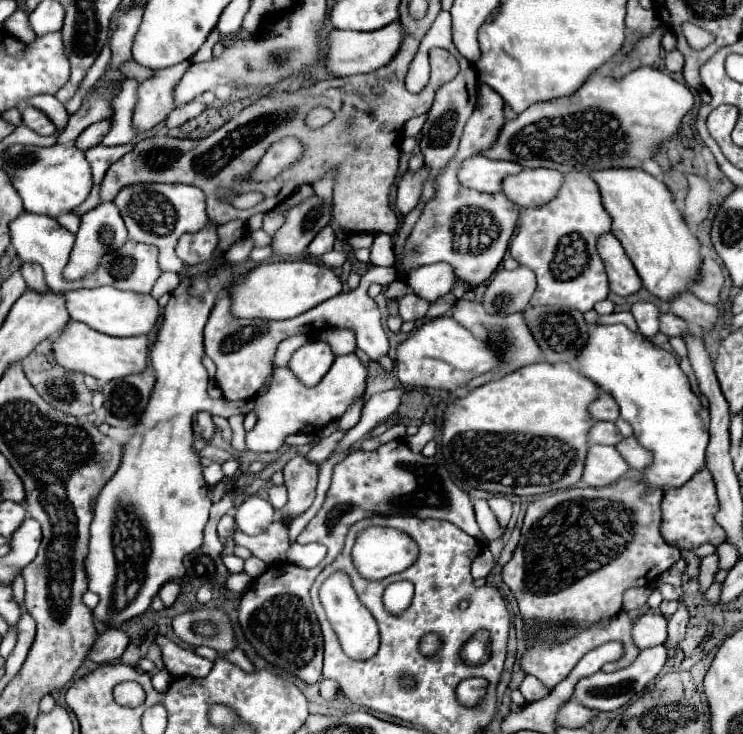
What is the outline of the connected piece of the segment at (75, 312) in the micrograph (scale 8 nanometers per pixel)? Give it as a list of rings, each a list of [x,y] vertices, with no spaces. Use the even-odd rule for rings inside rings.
[[[100,286],[100,288],[82,288],[66,292],[66,308],[70,312],[72,320],[84,322],[96,332],[108,334],[108,336],[140,336],[148,334],[158,318],[158,302],[150,294],[136,294],[136,292],[124,292],[112,286]]]

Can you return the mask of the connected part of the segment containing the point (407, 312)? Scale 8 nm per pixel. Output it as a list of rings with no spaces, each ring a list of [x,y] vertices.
[[[408,292],[406,296],[400,298],[400,318],[404,322],[416,322],[416,320],[422,320],[426,316],[430,308],[430,302],[416,296],[414,292]]]

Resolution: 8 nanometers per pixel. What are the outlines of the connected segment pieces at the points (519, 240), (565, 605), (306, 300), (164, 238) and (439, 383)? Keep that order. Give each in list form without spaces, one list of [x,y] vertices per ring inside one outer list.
[[[564,174],[564,186],[552,202],[540,208],[520,208],[518,226],[510,242],[510,256],[536,274],[538,288],[532,294],[532,306],[572,306],[584,314],[592,310],[596,302],[608,296],[608,276],[596,252],[596,238],[604,232],[610,232],[610,224],[612,220],[602,208],[598,186],[588,174]]]
[[[630,478],[604,488],[566,488],[532,502],[524,516],[520,542],[502,570],[504,584],[518,600],[520,616],[528,628],[558,622],[598,624],[622,610],[622,594],[628,588],[652,586],[654,580],[680,560],[680,550],[662,540],[660,550],[660,500],[662,492],[650,492],[642,498],[644,484]]]
[[[278,260],[264,262],[244,274],[228,288],[232,300],[232,316],[236,318],[262,318],[262,320],[288,320],[304,314],[320,302],[342,292],[340,278],[332,268],[312,260]]]
[[[136,184],[122,188],[114,198],[114,204],[120,208],[120,214],[128,228],[128,238],[134,242],[154,244],[160,250],[158,262],[162,272],[178,272],[178,274],[206,274],[212,262],[186,266],[176,256],[174,248],[182,234],[198,232],[208,224],[206,216],[206,194],[196,186],[186,184]]]
[[[444,316],[426,320],[420,328],[410,332],[396,352],[396,376],[404,386],[426,386],[454,392],[470,378],[490,372],[496,366],[496,354],[492,354],[484,342],[476,340],[464,326],[454,322],[454,318]]]

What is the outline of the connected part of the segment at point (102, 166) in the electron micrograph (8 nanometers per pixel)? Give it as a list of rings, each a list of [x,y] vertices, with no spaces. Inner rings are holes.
[[[98,144],[94,146],[92,150],[86,150],[86,158],[88,158],[88,164],[92,168],[92,180],[94,180],[94,186],[96,182],[102,182],[106,170],[110,164],[114,164],[118,158],[122,158],[126,152],[130,152],[134,148],[134,144],[124,144],[124,146],[104,146],[104,144]]]

